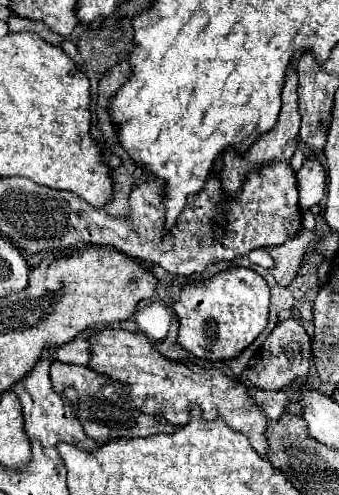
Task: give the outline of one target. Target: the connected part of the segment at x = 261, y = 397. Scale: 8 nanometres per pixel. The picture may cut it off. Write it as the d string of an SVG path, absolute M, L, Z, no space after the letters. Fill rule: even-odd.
M255 391L253 401L261 405L269 419L279 419L279 413L283 413L289 399L285 391Z

